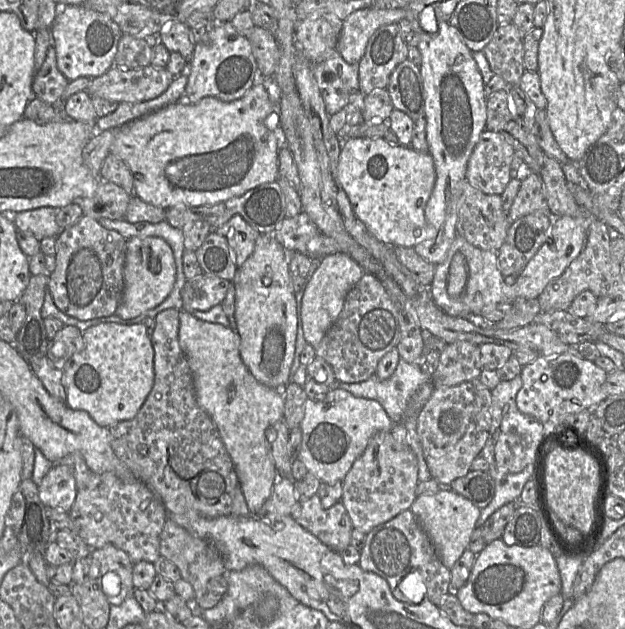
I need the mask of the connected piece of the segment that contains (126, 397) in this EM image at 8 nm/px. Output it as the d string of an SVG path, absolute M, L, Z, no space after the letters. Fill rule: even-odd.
M104 322L87 328L83 338L83 349L62 370L66 404L86 411L102 427L133 419L154 385L154 349L145 324Z

